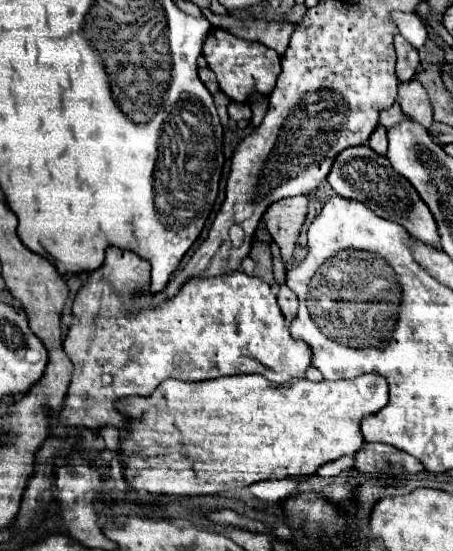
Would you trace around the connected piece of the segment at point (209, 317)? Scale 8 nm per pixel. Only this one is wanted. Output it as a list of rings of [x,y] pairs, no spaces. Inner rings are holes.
[[[109,247],[103,267],[93,271],[89,283],[79,289],[73,301],[73,325],[63,341],[65,353],[73,363],[73,375],[65,405],[61,413],[55,413],[59,421],[89,429],[101,425],[123,427],[127,419],[113,407],[113,401],[129,395],[151,395],[155,387],[169,377],[179,381],[207,381],[225,375],[259,373],[271,383],[287,383],[293,377],[305,377],[305,371],[311,367],[311,347],[291,337],[277,297],[265,281],[241,271],[213,279],[191,279],[181,287],[177,297],[153,309],[145,309],[143,297],[139,297],[139,291],[147,289],[147,285],[149,263],[141,261],[141,257],[131,251]],[[135,307],[141,307],[141,311],[133,313]],[[105,373],[113,377],[111,385],[101,383],[101,375]]]

